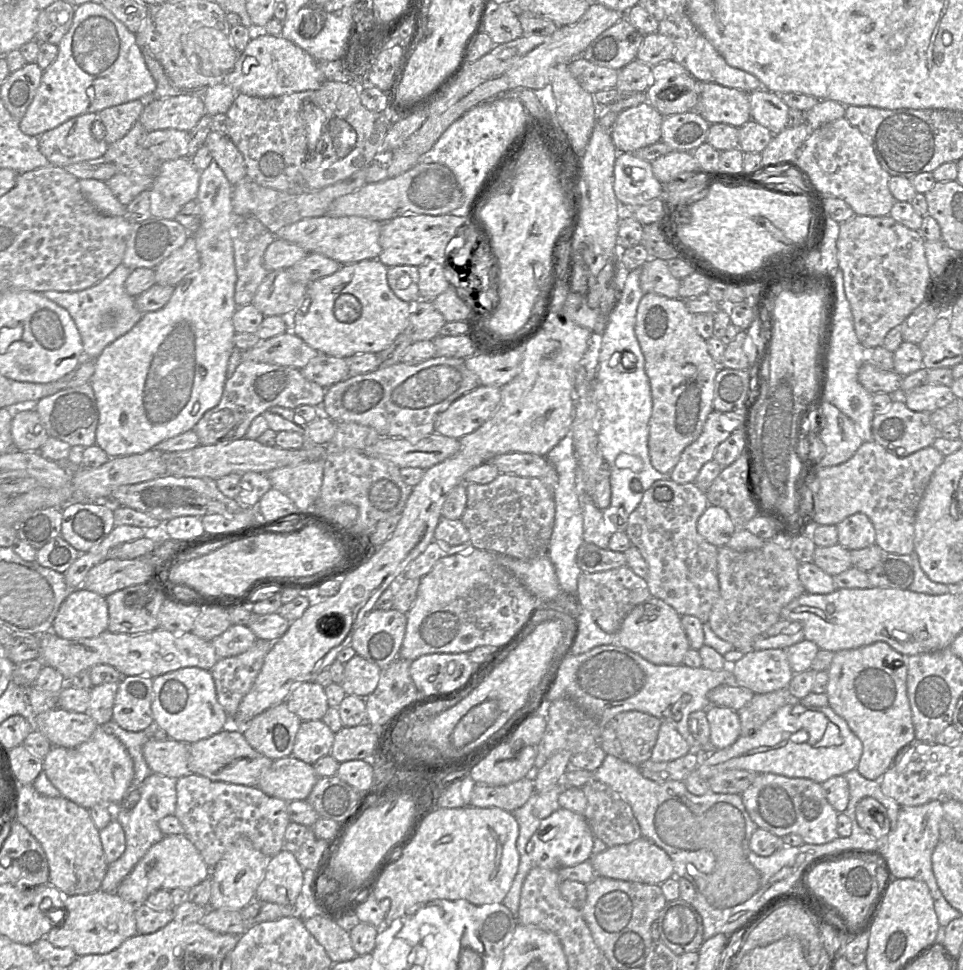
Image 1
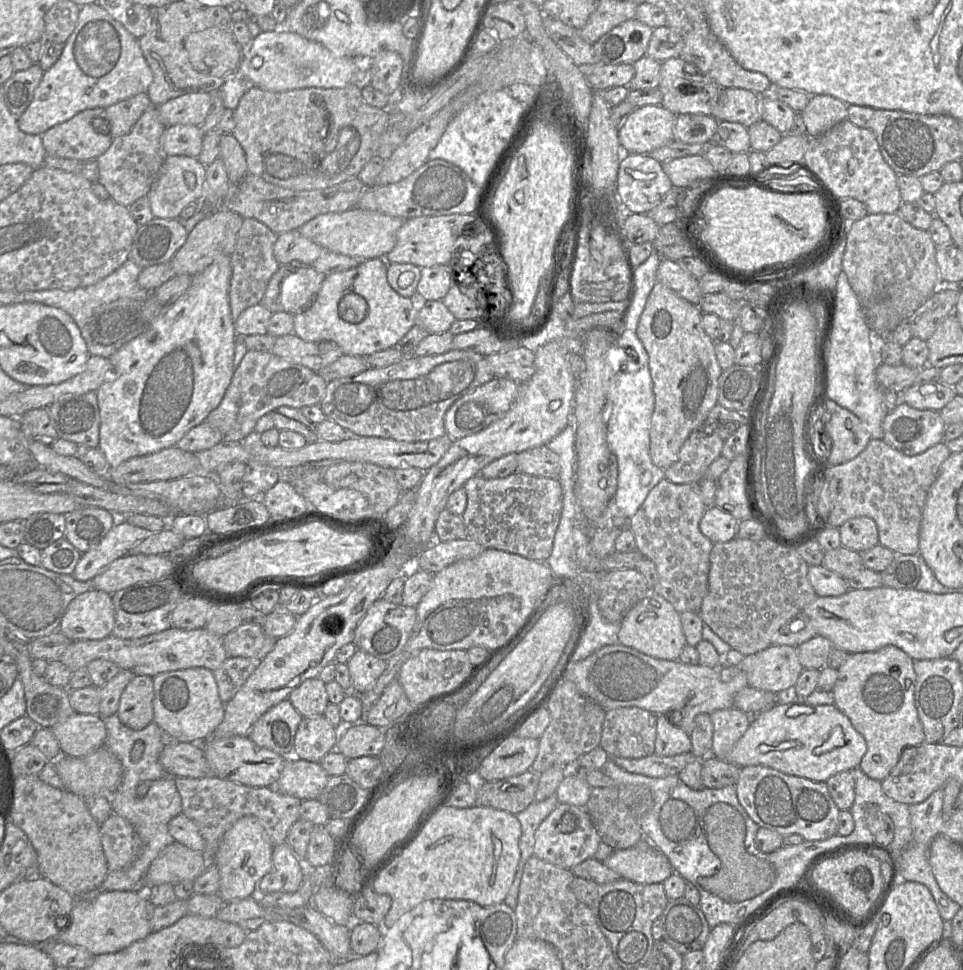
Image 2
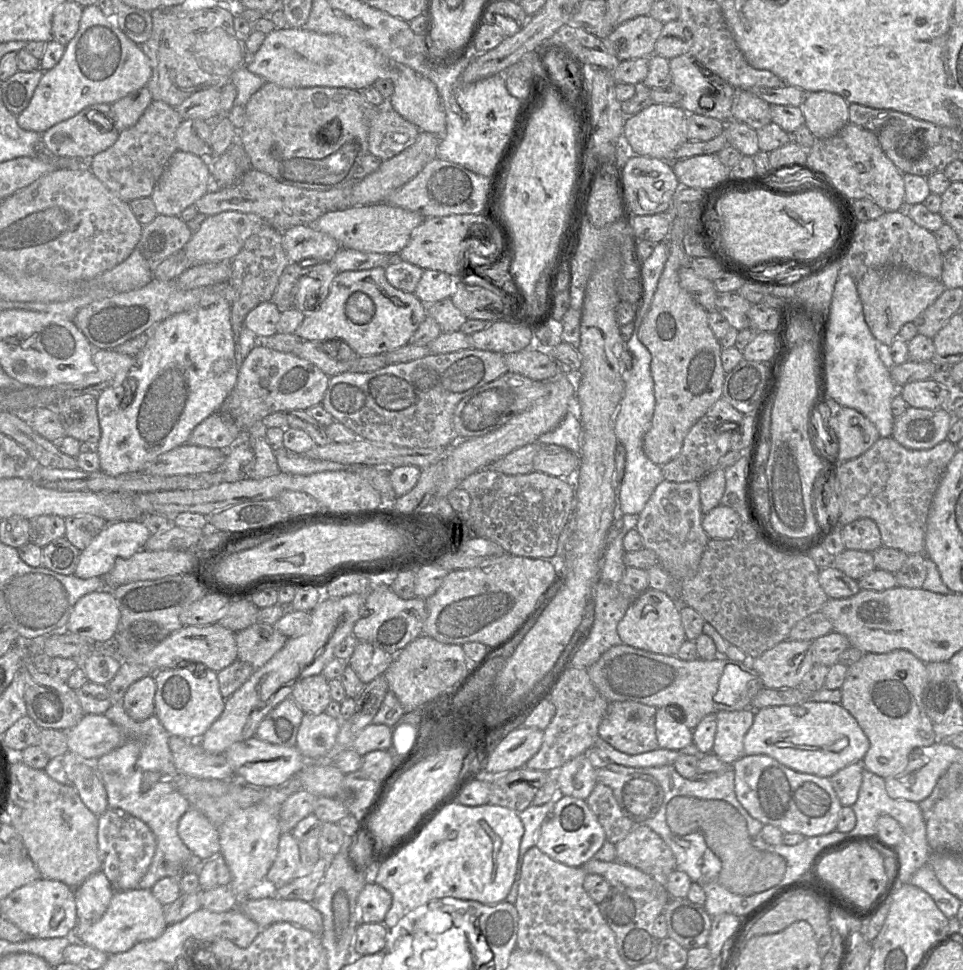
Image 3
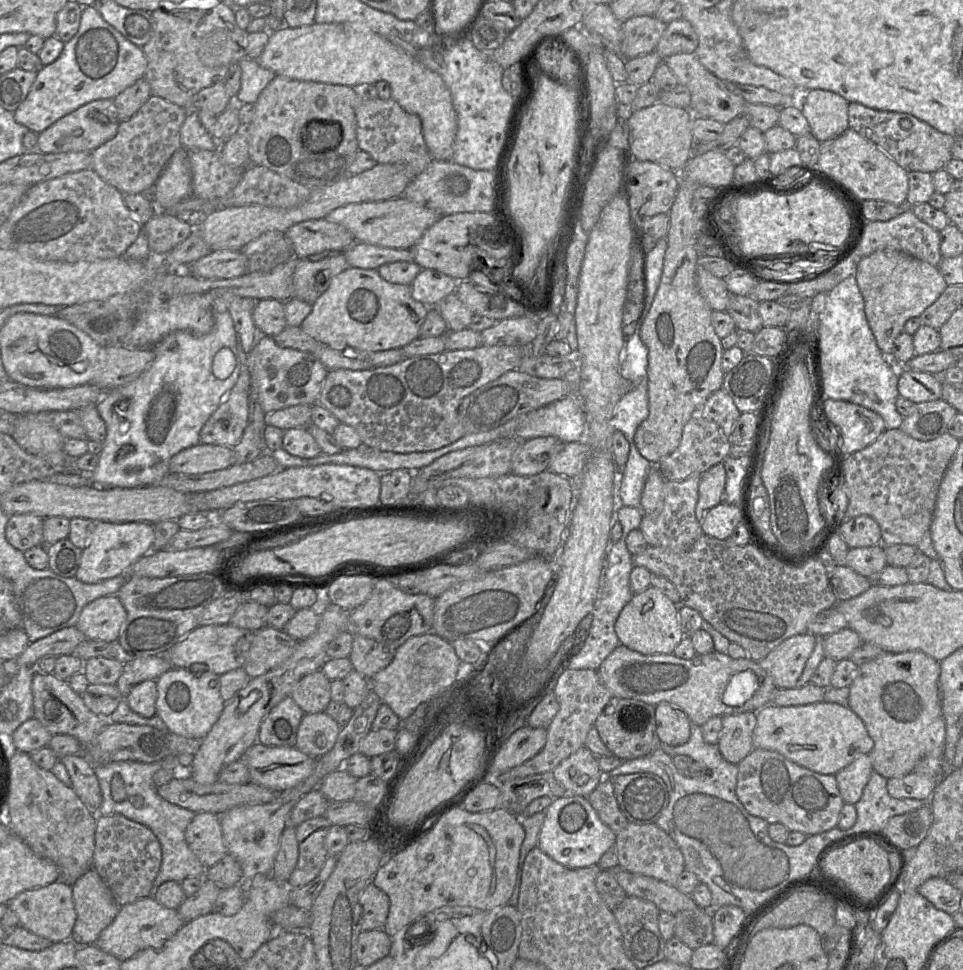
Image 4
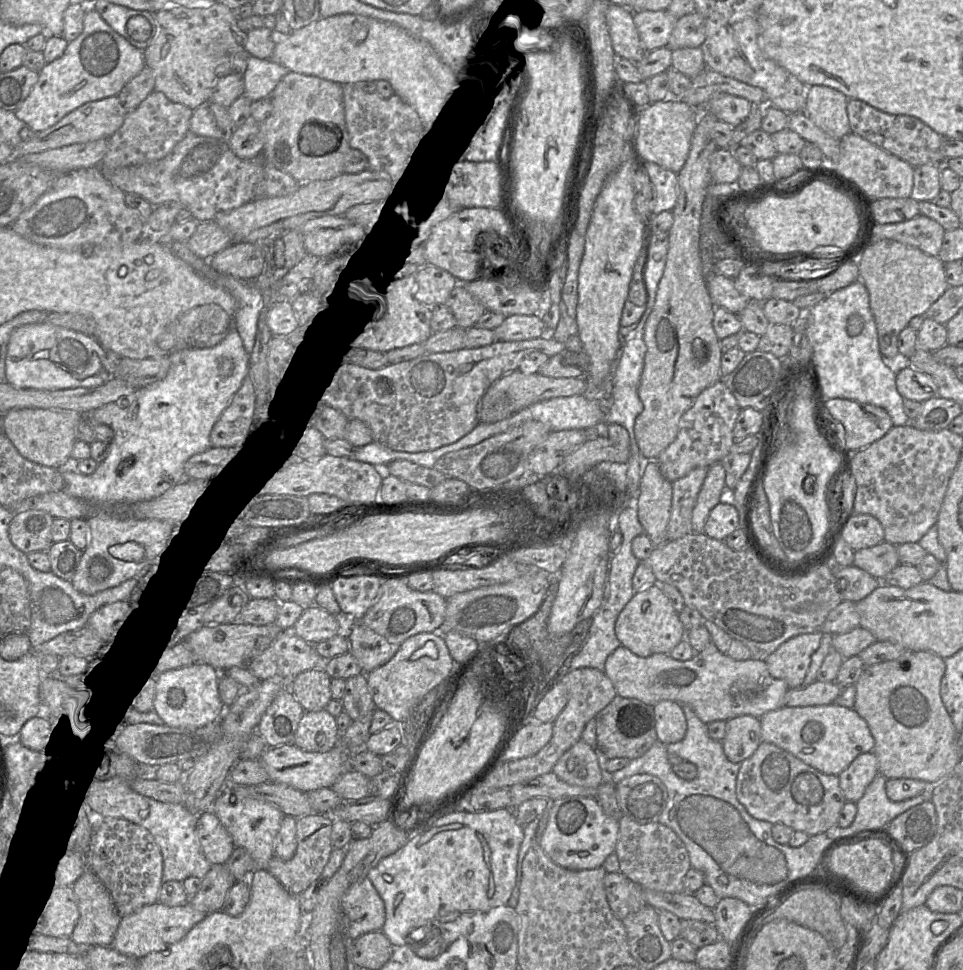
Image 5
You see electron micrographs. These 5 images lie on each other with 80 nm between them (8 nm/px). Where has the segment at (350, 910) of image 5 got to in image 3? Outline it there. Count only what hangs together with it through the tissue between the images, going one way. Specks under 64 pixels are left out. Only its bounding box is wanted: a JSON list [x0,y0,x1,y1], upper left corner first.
[358,881,392,923]

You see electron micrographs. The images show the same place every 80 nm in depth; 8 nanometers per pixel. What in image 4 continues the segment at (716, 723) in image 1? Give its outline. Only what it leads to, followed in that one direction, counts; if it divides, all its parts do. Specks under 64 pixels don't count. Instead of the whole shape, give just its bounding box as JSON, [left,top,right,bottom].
[717,712,756,764]

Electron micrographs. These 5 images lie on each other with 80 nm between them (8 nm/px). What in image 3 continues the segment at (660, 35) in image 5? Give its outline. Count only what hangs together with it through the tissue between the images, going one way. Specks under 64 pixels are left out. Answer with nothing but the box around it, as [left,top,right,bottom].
[603,16,663,61]

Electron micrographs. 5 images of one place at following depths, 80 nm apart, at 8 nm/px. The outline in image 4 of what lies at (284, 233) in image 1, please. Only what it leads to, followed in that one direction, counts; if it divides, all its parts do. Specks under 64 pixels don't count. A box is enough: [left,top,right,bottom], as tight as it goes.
[325,196,439,248]

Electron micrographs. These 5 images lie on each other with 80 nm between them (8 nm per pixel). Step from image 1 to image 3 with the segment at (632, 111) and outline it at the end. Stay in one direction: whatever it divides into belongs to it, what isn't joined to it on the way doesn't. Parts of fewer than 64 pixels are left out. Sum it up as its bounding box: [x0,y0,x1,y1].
[623,104,687,162]

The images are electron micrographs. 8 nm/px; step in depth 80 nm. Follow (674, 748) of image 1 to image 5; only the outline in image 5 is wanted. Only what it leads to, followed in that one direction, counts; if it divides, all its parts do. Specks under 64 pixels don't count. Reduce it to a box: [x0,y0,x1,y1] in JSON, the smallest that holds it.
[654,700,687,745]

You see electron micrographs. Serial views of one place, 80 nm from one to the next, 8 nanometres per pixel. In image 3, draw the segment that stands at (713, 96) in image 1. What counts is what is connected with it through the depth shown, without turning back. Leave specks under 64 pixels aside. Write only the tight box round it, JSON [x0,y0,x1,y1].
[732,89,772,130]

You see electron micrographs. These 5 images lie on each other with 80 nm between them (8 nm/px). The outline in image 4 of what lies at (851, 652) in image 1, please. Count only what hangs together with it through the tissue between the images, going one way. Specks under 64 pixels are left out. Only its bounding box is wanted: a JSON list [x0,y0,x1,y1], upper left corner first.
[847,651,946,779]

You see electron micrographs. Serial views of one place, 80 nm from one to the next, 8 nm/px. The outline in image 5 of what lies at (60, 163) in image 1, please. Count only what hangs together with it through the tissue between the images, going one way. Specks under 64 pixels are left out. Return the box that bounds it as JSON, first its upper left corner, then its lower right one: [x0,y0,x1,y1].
[15,96,127,155]

